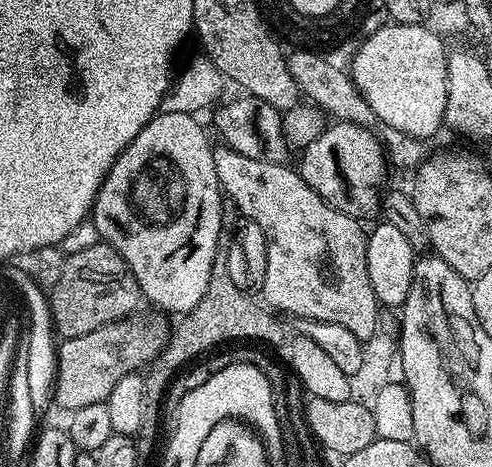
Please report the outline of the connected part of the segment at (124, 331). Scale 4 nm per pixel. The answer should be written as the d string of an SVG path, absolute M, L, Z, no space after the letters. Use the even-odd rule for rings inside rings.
M117 320L100 330L80 334L80 338L68 338L57 345L57 372L54 380L53 403L66 414L81 410L83 406L104 404L112 394L116 382L130 372L145 369L152 359L150 343L158 332L154 320Z

